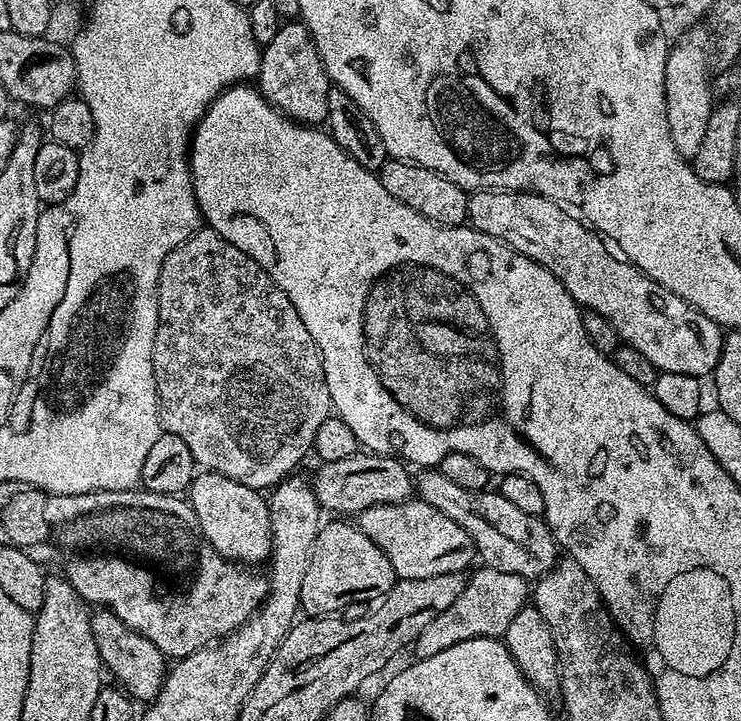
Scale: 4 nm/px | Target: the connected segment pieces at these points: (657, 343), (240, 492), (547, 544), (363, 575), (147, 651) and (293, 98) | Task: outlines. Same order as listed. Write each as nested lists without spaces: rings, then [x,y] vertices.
[[[482,188],[473,191],[468,197],[467,223],[482,234],[490,234],[496,240],[504,241],[514,251],[521,252],[526,258],[550,270],[550,274],[554,274],[554,278],[558,278],[558,282],[566,286],[570,298],[574,298],[581,309],[602,314],[602,318],[606,318],[606,322],[614,326],[621,341],[638,350],[638,354],[650,358],[650,362],[654,362],[660,372],[677,372],[697,378],[704,378],[715,372],[725,338],[720,325],[706,318],[706,314],[696,308],[691,308],[685,300],[678,298],[658,282],[654,282],[645,272],[639,272],[627,260],[616,254],[611,256],[608,253],[609,245],[563,203],[548,200],[537,192]]]
[[[204,470],[192,481],[190,503],[202,526],[202,534],[225,560],[241,566],[260,566],[263,560],[265,563],[271,557],[272,527],[268,502],[257,489],[242,486],[229,476]]]
[[[420,470],[414,476],[414,492],[419,499],[434,506],[434,510],[442,510],[442,514],[446,514],[446,518],[454,518],[454,522],[458,522],[458,526],[462,526],[462,530],[466,530],[466,534],[470,534],[472,544],[476,547],[477,557],[487,567],[497,568],[506,574],[518,574],[523,580],[535,582],[558,563],[558,555],[556,556],[558,545],[556,539],[552,537],[552,531],[548,529],[548,525],[539,516],[522,514],[522,510],[518,510],[518,506],[506,502],[506,498],[502,498],[499,491],[462,490],[462,486],[450,482],[450,478],[446,478],[446,474],[442,474],[438,470]]]
[[[336,518],[333,524],[325,523],[314,542],[314,554],[310,566],[302,578],[301,609],[312,618],[328,618],[340,614],[351,604],[363,600],[379,601],[385,596],[398,577],[390,566],[390,558],[355,523]]]
[[[96,610],[92,612],[90,630],[94,630],[94,642],[98,646],[101,665],[116,675],[115,683],[127,692],[133,701],[151,702],[156,699],[160,688],[164,684],[166,675],[166,657],[150,638],[138,634],[122,618],[118,618],[110,610]]]
[[[303,22],[281,23],[278,34],[269,44],[263,45],[260,54],[260,75],[258,87],[262,95],[273,104],[273,106],[298,124],[311,124],[320,126],[328,119],[328,89],[330,81],[327,72],[324,71],[324,63],[316,49],[316,43],[308,33],[308,28]]]

